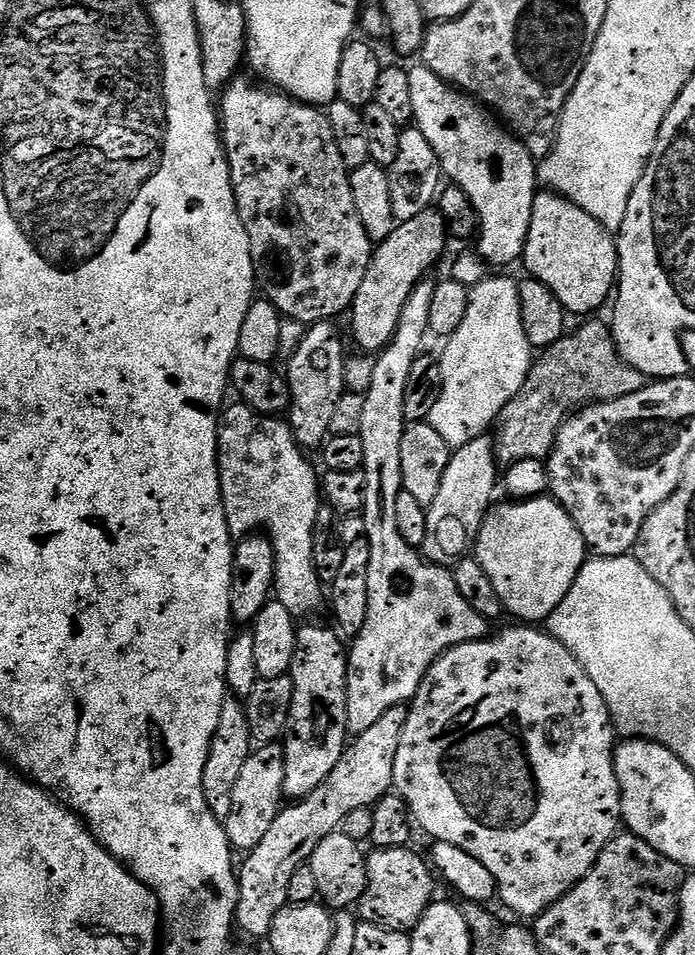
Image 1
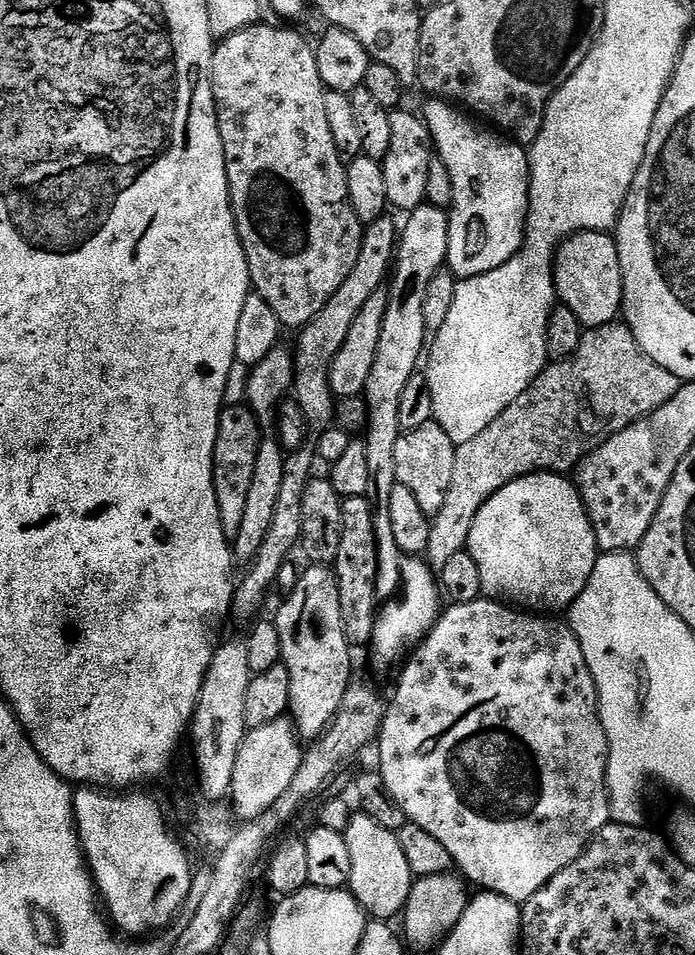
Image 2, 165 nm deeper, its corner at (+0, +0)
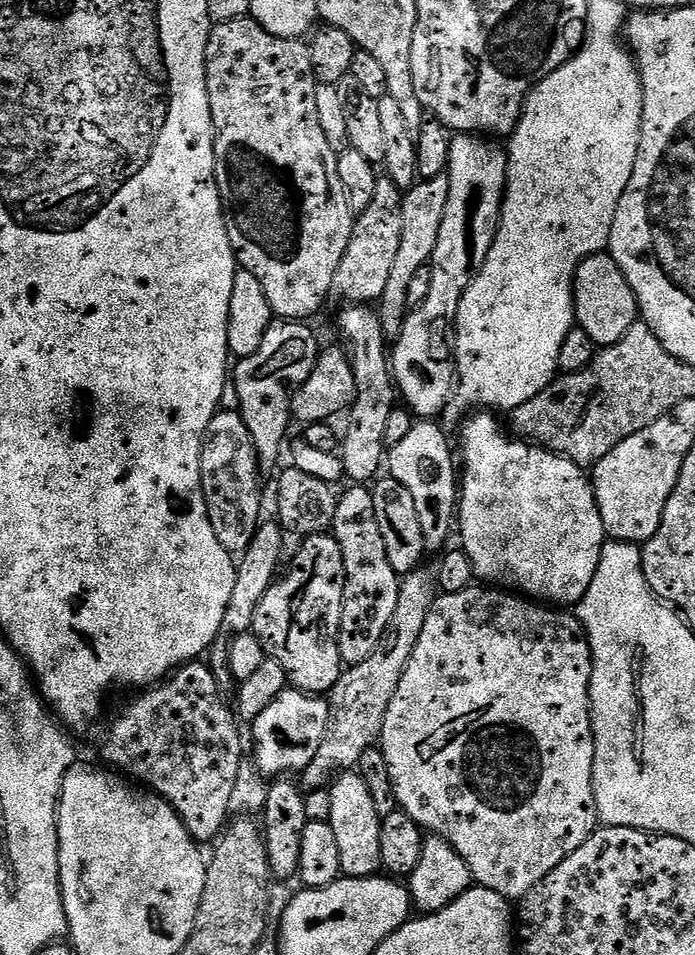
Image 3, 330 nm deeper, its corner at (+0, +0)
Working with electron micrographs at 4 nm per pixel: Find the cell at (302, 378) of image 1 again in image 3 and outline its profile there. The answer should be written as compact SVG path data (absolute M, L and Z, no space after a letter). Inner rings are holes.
M387 178L377 179L374 186L374 198L370 201L370 206L364 212L355 217L352 226L352 237L346 246L346 254L342 254L342 262L334 274L331 295L341 296L348 300L349 305L367 304L379 301L382 290L386 290L386 281L390 279L390 269L394 266L394 258L398 255L398 245L402 242L402 202L404 192L394 182Z

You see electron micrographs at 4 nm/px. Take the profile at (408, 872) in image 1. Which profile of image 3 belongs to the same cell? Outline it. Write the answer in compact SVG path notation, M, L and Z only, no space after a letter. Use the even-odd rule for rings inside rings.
M341 772L333 779L330 785L330 818L327 822L338 842L338 862L345 877L374 876L381 871L382 846L378 842L382 834L381 819L374 806L374 798L370 798L370 790L366 782L362 782L359 772Z

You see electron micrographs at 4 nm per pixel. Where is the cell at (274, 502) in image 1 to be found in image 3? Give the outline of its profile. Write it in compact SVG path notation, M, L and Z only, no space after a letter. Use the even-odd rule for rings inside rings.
M221 410L210 422L208 437L204 441L200 455L200 473L202 474L202 490L210 518L210 526L214 526L214 534L218 538L218 542L222 542L222 546L227 552L244 553L250 546L257 528L262 523L262 517L260 517L260 479L262 479L262 473L254 450L254 438L250 438L250 430L246 430L246 422L240 416L239 411L225 412Z

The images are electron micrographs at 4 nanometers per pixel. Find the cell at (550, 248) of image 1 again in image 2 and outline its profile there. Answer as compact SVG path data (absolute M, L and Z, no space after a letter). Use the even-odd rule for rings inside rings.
M575 232L567 240L561 240L552 266L552 277L556 283L559 303L565 308L574 310L578 322L584 325L585 329L606 326L621 315L624 307L624 271L618 258L618 246L609 233Z

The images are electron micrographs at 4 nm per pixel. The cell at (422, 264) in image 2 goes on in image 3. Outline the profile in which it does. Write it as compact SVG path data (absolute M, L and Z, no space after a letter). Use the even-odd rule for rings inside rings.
M447 175L435 176L429 180L420 180L415 186L404 192L402 202L402 242L398 245L398 255L390 269L390 279L386 281L386 290L382 290L378 301L380 321L385 337L395 338L408 316L410 305L410 282L418 270L429 267L434 246L438 246L438 230L442 230L442 214L446 214L446 202L450 198L450 182Z

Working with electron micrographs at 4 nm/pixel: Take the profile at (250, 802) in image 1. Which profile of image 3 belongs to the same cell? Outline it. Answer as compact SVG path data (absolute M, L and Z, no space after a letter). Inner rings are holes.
M291 686L285 688L256 720L251 721L257 770L267 778L292 774L288 772L303 773L304 768L314 762L314 754L318 754L318 746L322 746L331 722L332 709L323 695L309 694Z

